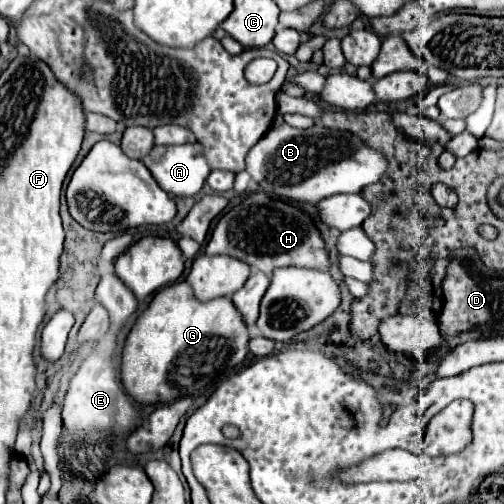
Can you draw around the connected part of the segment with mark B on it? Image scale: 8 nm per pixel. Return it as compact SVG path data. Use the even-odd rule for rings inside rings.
M318 123L310 129L296 129L296 127L290 127L290 125L282 125L280 129L268 131L250 149L250 153L246 155L246 171L268 193L274 193L282 199L318 203L320 199L326 199L326 197L338 195L338 193L360 193L366 185L380 181L388 171L388 159L382 151L372 149L358 135L354 135L350 131L328 129L322 123Z

